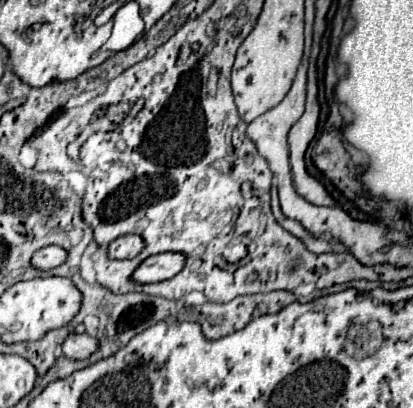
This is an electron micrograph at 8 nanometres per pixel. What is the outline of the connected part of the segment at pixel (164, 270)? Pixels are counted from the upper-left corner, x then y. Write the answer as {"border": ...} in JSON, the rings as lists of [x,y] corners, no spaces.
{"border":[[[164,252],[146,258],[140,268],[132,274],[132,280],[138,284],[148,284],[148,282],[162,282],[172,276],[176,276],[184,266],[184,256],[174,254],[174,252]]]}

